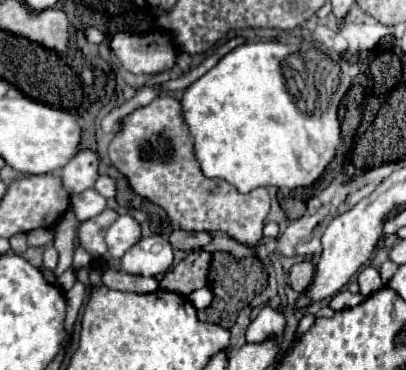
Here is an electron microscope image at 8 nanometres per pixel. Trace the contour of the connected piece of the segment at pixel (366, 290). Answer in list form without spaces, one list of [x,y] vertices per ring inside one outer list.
[[[365,267],[361,273],[359,273],[359,287],[361,287],[361,293],[363,295],[373,295],[377,293],[381,287],[383,287],[383,281],[381,281],[381,275],[375,267]]]

